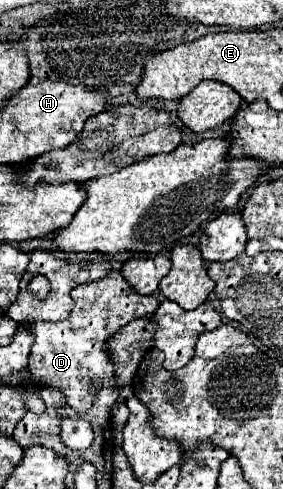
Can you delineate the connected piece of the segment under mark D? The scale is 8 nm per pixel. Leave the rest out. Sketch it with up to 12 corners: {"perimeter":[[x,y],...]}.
{"perimeter":[[120,271],[78,285],[68,319],[34,333],[34,383],[80,415],[116,383],[106,343],[160,303]]}

